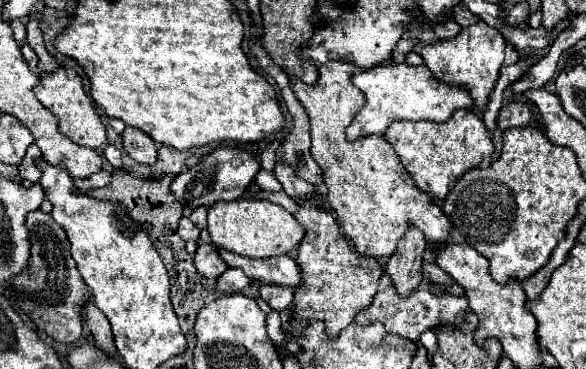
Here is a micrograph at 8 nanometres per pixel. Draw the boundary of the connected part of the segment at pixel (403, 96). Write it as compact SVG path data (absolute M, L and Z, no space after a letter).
M387 63L383 67L371 67L371 71L355 71L353 75L353 85L359 87L365 93L365 105L363 109L355 115L355 119L351 121L351 125L347 127L347 139L357 139L361 135L371 135L371 133L379 133L383 135L387 131L387 127L391 125L391 121L447 121L455 109L471 109L473 107L473 97L469 95L469 89L455 89L455 85L443 83L439 79L435 79L435 75L429 71L427 65L407 65L407 63Z

